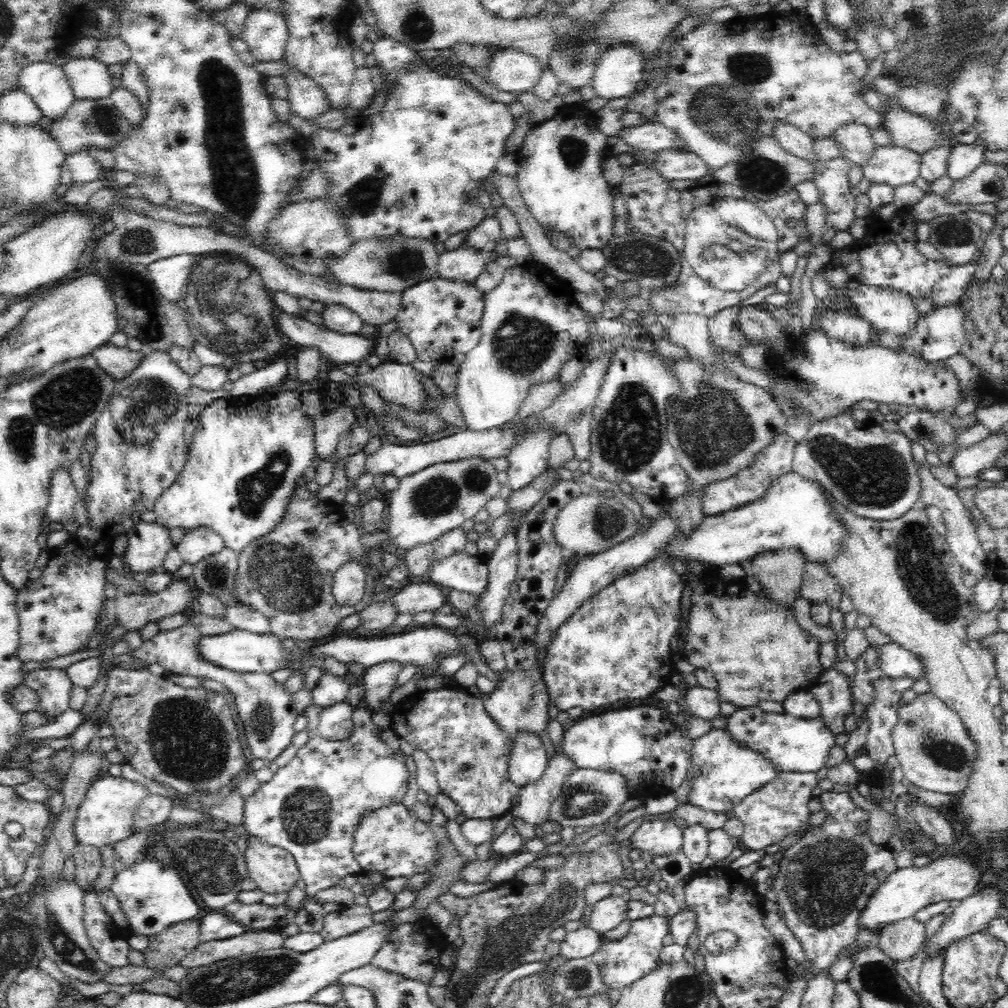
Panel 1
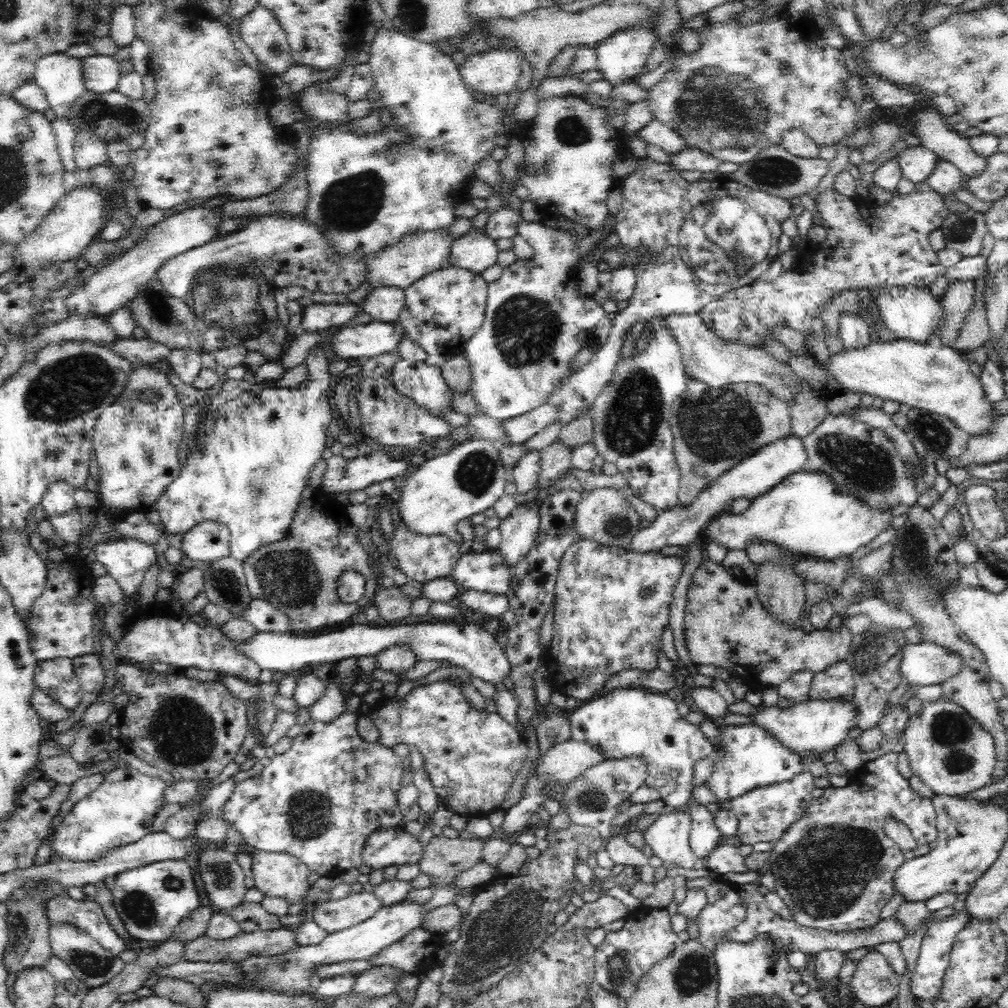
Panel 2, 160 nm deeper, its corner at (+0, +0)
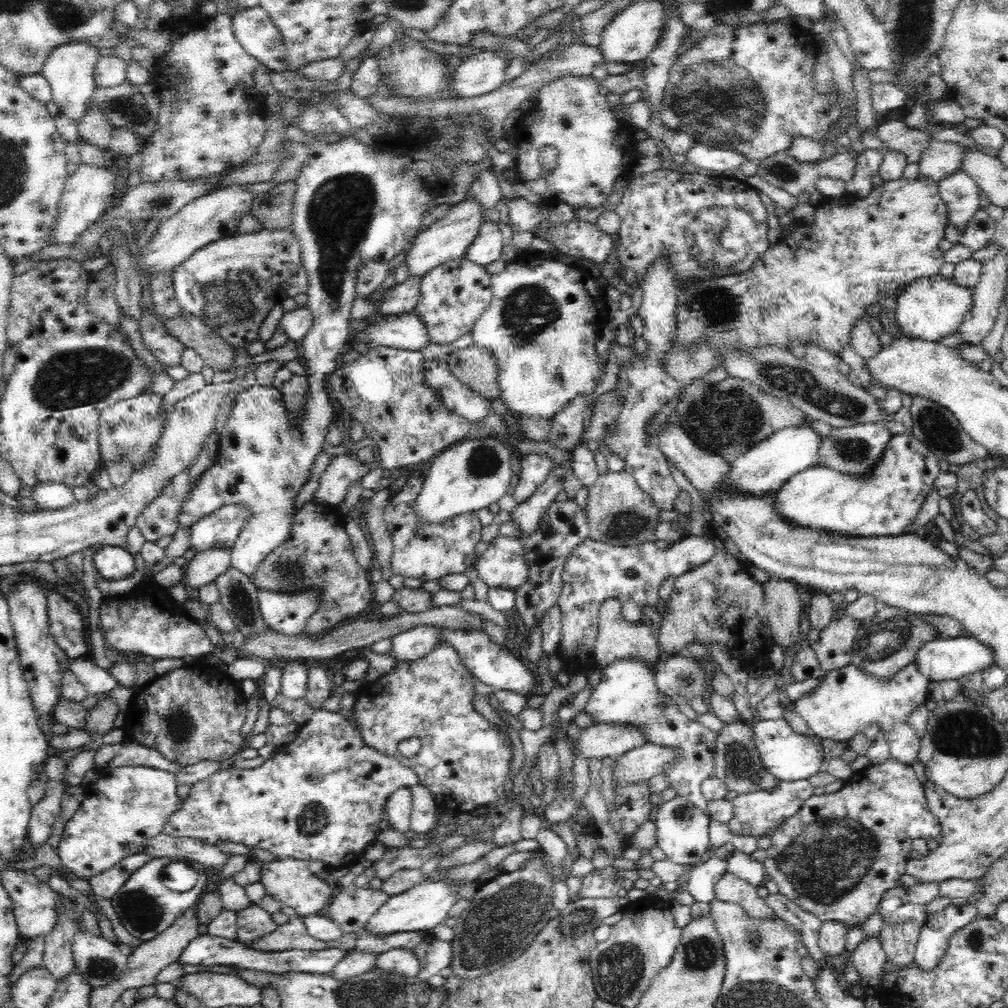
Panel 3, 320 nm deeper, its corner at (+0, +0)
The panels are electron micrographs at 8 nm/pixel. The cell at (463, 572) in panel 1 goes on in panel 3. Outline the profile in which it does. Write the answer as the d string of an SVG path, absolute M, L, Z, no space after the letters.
M499 535L488 543L488 550L473 561L478 577L489 588L522 587L530 577L524 541Z

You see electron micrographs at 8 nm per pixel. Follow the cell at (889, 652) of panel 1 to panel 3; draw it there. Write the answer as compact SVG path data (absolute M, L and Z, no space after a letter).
M939 636L930 642L926 642L918 649L913 661L921 672L932 681L956 680L966 677L966 674L982 671L995 664L993 652L982 645L980 641L971 636L944 637Z

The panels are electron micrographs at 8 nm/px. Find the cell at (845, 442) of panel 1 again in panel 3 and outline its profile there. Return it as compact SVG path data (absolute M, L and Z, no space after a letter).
M864 423L848 425L840 428L832 427L828 436L821 436L817 464L832 468L842 473L863 475L872 467L893 434L880 423Z

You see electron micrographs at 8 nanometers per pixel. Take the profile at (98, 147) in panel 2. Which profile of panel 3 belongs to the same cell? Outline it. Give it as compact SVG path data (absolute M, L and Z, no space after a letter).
M96 106L88 108L87 114L78 122L77 126L79 141L102 149L109 146L114 127L100 108Z

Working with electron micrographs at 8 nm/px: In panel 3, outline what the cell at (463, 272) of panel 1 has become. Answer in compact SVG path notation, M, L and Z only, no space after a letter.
M488 220L480 224L478 236L472 240L472 244L468 246L464 257L485 267L487 264L500 258L505 243L504 236L502 236L498 224Z

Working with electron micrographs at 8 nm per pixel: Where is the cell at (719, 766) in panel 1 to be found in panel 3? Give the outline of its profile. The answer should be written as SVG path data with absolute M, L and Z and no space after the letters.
M785 719L755 720L752 724L754 745L760 752L762 763L774 777L781 781L806 780L824 769L826 758L822 738L818 735L799 735Z

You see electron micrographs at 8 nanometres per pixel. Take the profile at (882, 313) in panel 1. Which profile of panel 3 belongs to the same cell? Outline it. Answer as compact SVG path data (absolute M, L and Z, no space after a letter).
M940 273L913 280L898 296L895 297L897 307L895 318L906 337L938 342L940 338L955 334L970 310L974 300L974 287L958 285L952 277L944 277Z

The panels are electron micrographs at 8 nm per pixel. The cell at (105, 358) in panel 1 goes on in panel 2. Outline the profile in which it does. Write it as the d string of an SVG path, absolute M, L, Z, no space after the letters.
M133 337L122 340L117 339L115 342L106 345L114 350L114 354L118 357L124 357L124 359L130 361L135 368L152 362L168 360L171 352L168 346L155 342L150 338L142 338L142 340L136 340Z

